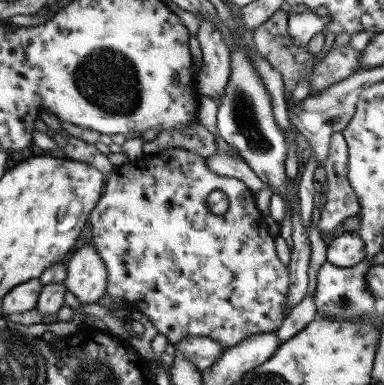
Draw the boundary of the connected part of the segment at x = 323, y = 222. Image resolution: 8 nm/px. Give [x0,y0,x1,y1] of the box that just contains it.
[318,132,360,234]

